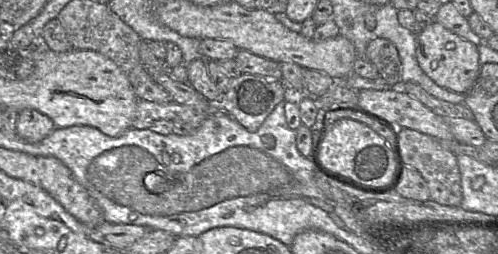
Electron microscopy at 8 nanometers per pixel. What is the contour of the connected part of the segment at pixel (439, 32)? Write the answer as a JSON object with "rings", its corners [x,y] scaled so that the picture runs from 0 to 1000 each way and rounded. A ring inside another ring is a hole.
{"rings":[[[876,79],[835,138],[835,228],[849,283],[876,331],[924,370],[946,354],[966,264],[960,181]]]}

